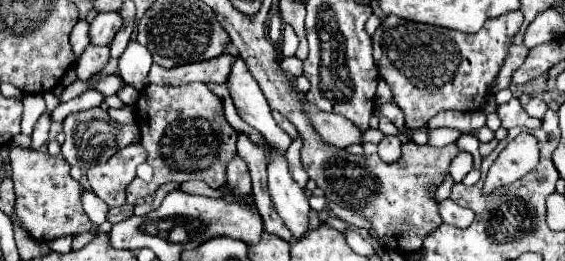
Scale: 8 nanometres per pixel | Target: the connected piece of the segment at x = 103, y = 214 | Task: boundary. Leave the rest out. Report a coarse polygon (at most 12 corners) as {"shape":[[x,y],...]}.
{"shape":[[83,192],[83,208],[91,222],[103,224],[109,206],[93,192]]}

